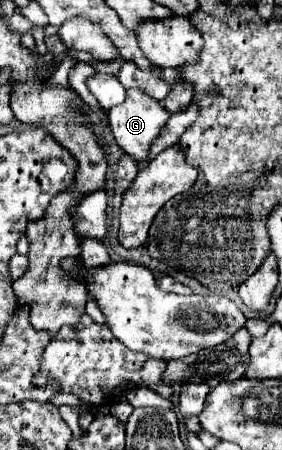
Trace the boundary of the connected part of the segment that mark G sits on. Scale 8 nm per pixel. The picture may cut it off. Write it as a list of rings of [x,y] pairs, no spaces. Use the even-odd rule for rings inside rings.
[[[126,89],[124,103],[108,109],[108,123],[114,133],[116,143],[138,163],[146,161],[152,141],[158,137],[158,133],[162,131],[162,127],[166,125],[168,119],[170,119],[170,115],[168,115],[168,111],[164,111],[160,101],[148,97],[146,91],[140,91],[140,89]]]

